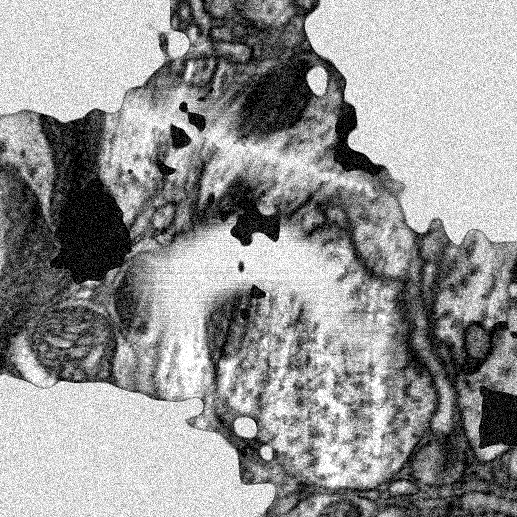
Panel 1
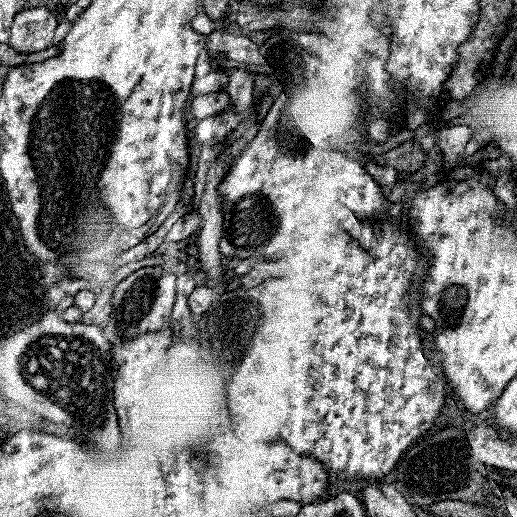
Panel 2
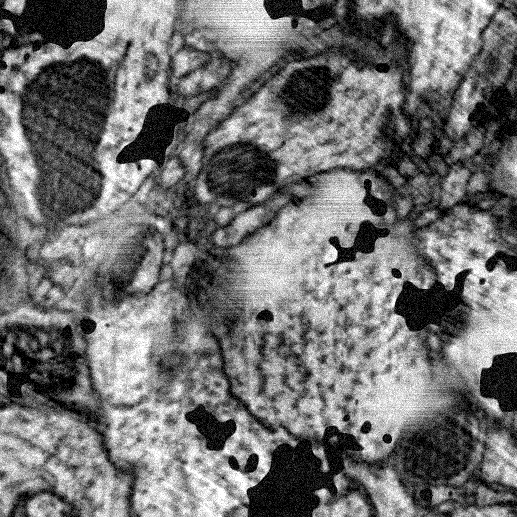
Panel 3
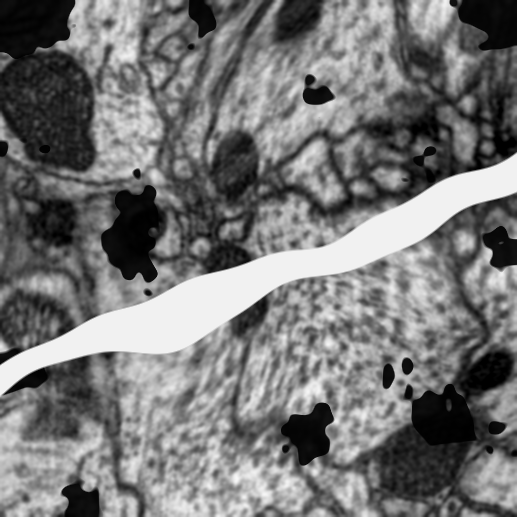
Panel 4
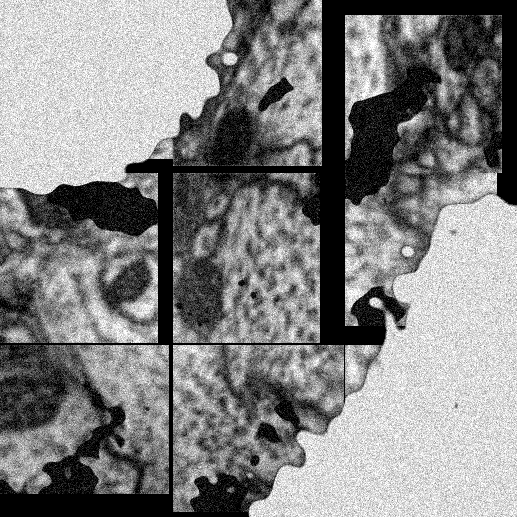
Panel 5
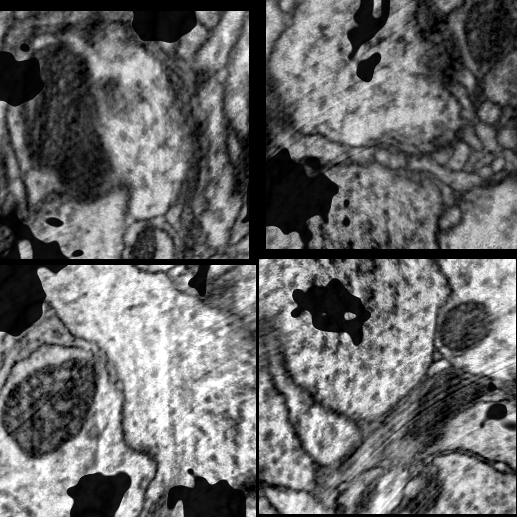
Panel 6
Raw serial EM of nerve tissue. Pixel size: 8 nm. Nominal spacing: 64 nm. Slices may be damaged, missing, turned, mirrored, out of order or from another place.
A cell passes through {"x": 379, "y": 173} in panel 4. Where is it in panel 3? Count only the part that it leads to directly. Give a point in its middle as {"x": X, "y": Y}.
{"x": 405, "y": 206}

